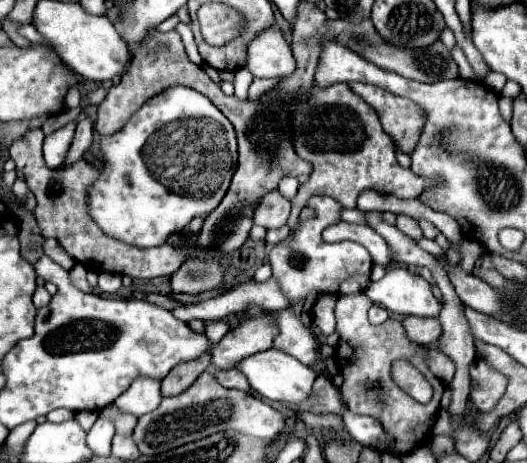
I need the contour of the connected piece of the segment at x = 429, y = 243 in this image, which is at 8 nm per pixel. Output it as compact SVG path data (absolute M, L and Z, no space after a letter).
M421 238L416 243L425 251L429 252L433 256L443 256L443 249L436 243L435 240L429 240L427 238Z

